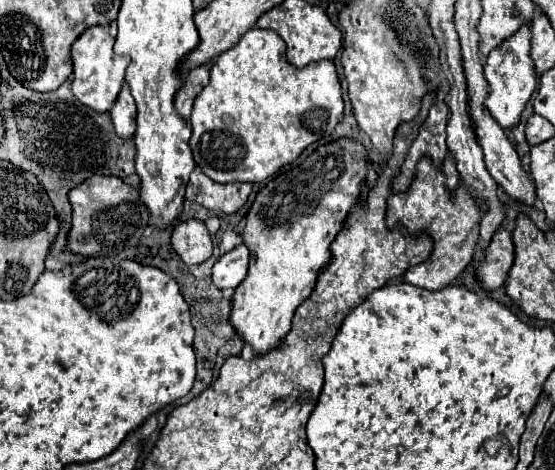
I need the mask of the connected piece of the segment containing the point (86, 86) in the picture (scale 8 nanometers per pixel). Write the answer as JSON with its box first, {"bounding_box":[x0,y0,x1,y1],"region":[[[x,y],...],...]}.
{"bounding_box":[71,27,129,113],"region":[[[89,27],[71,47],[73,73],[75,73],[71,91],[83,105],[87,105],[89,109],[93,109],[97,113],[111,111],[111,107],[117,101],[117,95],[121,91],[125,69],[129,65],[127,57],[119,57],[113,53],[113,43],[115,43],[113,37],[103,27]]]}

